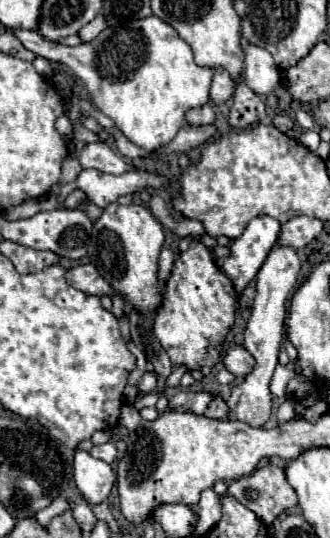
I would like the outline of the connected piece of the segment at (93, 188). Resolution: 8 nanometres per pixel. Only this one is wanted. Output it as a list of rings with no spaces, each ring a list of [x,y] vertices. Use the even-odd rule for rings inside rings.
[[[82,170],[76,182],[86,192],[90,202],[102,208],[110,202],[118,202],[120,196],[134,194],[146,186],[160,188],[164,184],[164,178],[152,176],[152,174],[138,174],[134,170],[120,174],[120,176],[104,174],[98,170]]]

